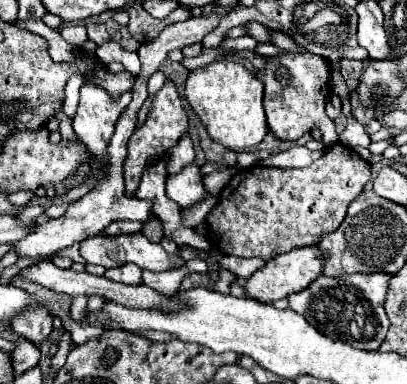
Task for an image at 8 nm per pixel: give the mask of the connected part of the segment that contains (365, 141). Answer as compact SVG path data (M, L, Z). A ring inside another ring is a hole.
M350 117L347 121L347 126L339 136L339 142L346 146L354 148L362 146L368 148L371 140L366 134L364 126L360 124L354 117Z

